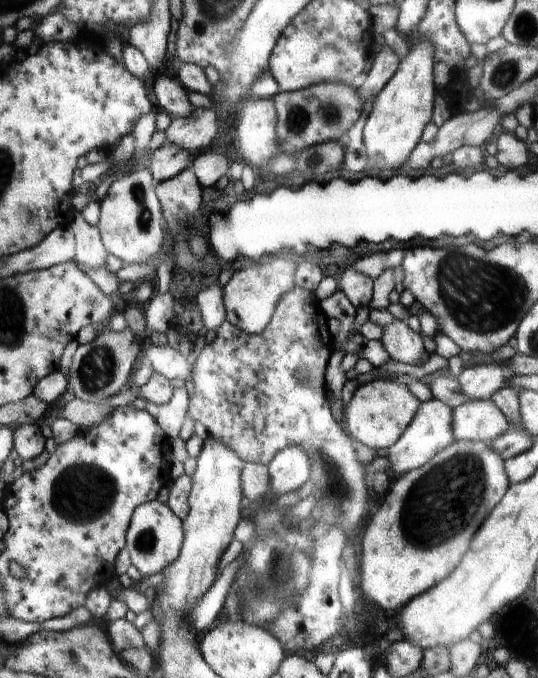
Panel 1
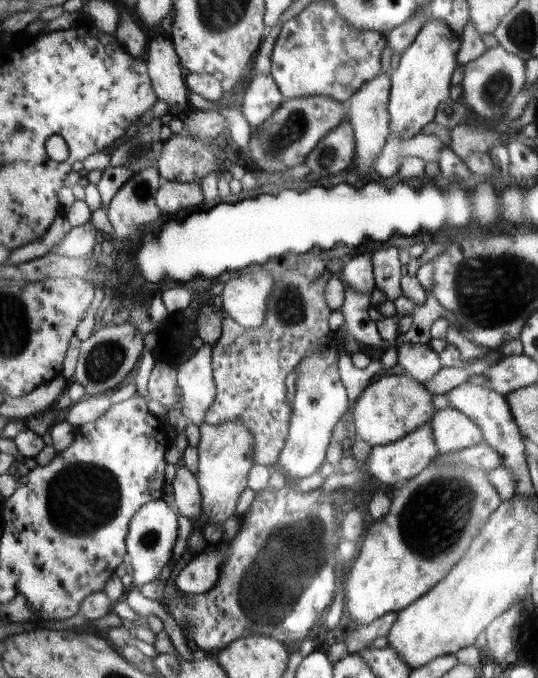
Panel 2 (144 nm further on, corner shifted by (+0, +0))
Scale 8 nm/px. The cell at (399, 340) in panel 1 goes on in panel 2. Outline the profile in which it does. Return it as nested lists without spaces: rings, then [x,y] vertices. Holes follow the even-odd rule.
[[[403,344],[397,346],[399,364],[407,370],[409,376],[419,380],[421,384],[431,380],[443,366],[439,354],[431,350],[429,344]]]

